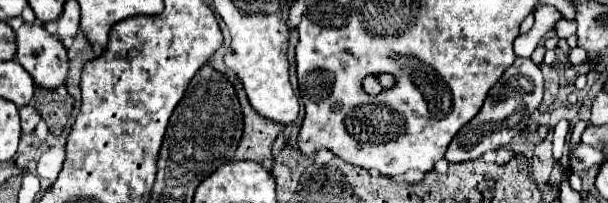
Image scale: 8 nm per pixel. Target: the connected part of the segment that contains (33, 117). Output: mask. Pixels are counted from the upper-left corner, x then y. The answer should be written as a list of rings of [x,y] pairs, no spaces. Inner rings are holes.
[[[27,104],[27,106],[19,108],[19,116],[21,116],[21,128],[23,128],[23,132],[25,132],[25,134],[27,134],[27,132],[33,132],[35,124],[41,120],[39,112],[37,112],[31,104]]]

